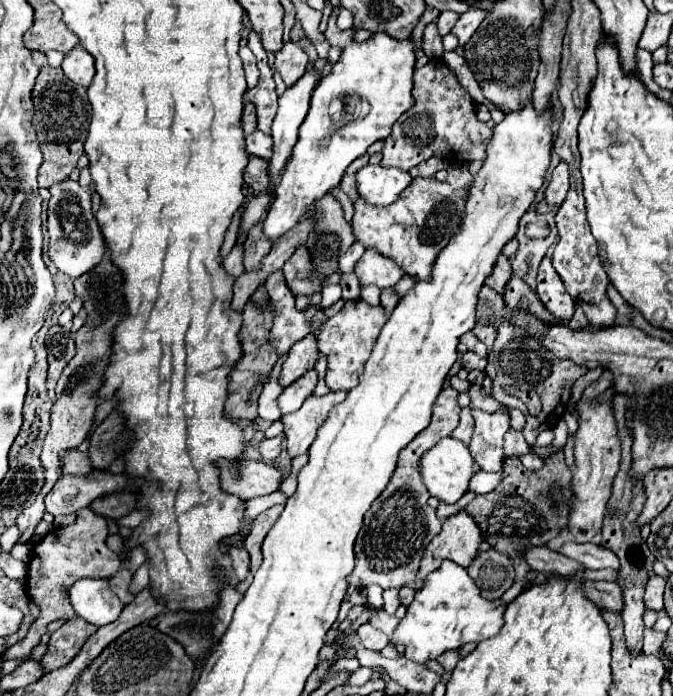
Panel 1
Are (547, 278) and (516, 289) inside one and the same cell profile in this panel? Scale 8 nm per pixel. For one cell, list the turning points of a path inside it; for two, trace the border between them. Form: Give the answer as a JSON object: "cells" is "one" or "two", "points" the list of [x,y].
{"cells":"two","points":[[534,289],[543,306],[553,316],[556,316],[563,322]]}

